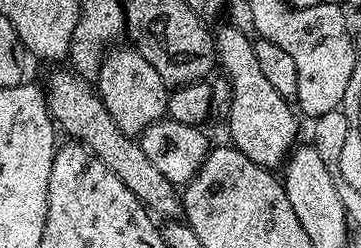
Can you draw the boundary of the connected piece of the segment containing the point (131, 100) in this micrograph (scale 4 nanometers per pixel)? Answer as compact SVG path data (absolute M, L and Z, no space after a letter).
M134 49L116 50L109 50L105 54L94 86L100 100L106 105L106 113L110 113L114 125L118 125L122 133L138 137L151 123L156 123L167 116L170 91L162 77L158 77L158 69L154 69L154 65L150 65L150 61L142 57L142 53Z

